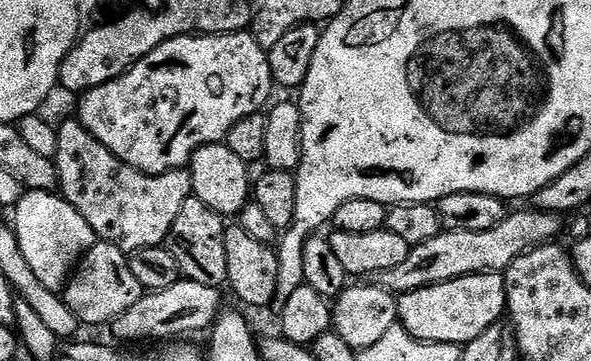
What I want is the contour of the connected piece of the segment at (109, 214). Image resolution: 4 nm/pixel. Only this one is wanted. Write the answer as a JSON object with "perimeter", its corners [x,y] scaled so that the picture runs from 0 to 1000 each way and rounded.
{"perimeter":[[[125,330],[98,346],[100,424],[90,438],[107,551],[147,607],[169,668],[196,676],[217,704],[252,681],[281,679],[306,571],[327,537],[321,474],[294,471],[261,488],[232,471],[186,421],[152,368],[139,330]]]}

